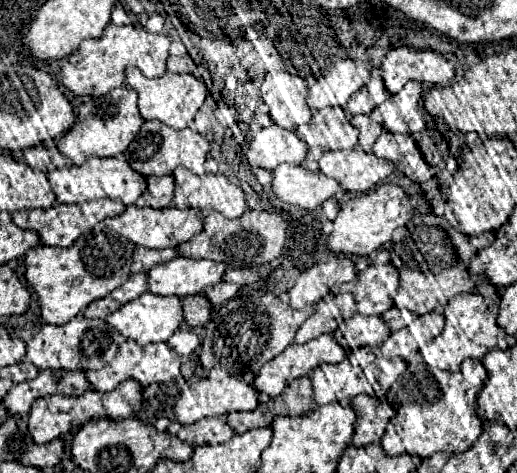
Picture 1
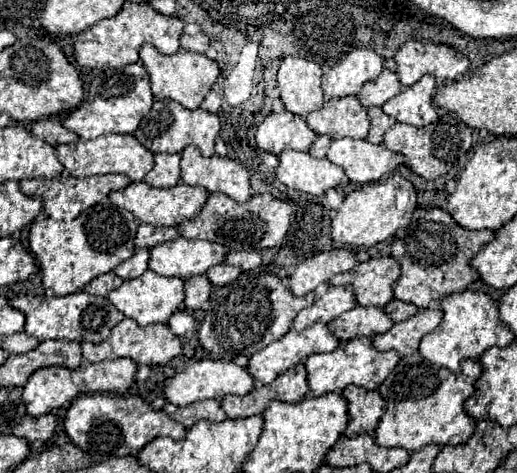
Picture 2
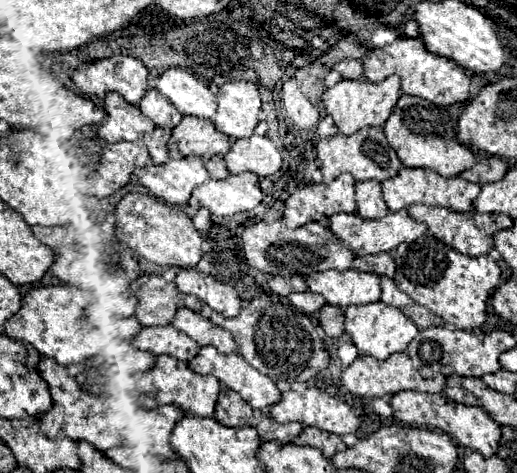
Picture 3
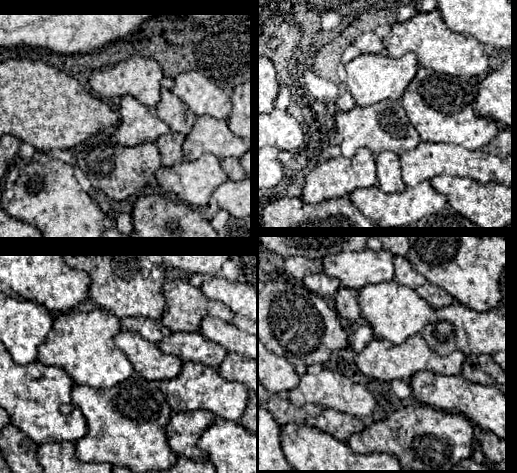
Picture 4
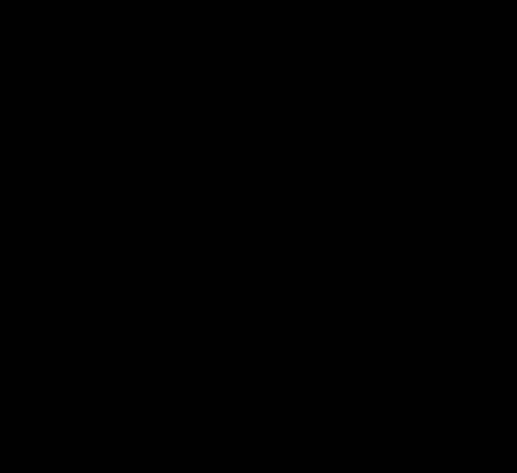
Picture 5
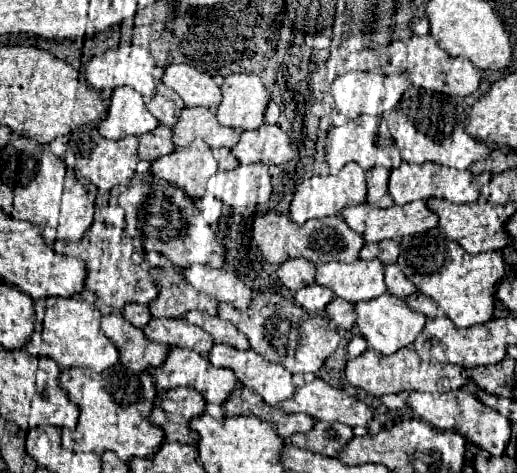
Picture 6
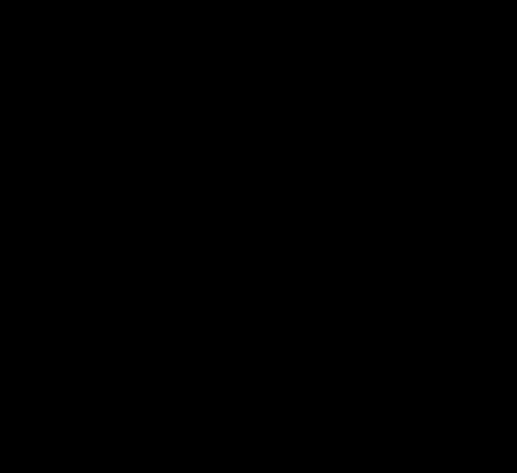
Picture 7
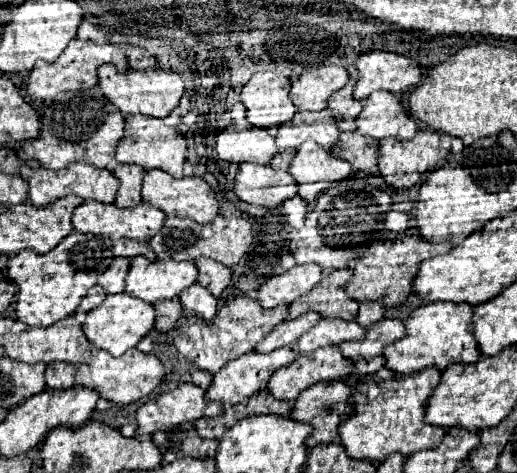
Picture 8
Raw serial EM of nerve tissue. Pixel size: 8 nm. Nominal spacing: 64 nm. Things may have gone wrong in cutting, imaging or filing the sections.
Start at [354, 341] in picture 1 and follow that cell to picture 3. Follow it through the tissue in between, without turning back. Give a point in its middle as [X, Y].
[164, 341]

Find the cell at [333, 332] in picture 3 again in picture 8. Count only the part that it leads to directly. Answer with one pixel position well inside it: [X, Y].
[168, 312]

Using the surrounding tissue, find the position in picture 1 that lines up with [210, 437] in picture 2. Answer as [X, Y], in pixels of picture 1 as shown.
[214, 455]

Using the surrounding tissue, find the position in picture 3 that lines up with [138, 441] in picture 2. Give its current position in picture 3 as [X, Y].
[377, 472]

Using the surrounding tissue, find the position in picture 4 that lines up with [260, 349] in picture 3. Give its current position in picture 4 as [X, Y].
[272, 331]

